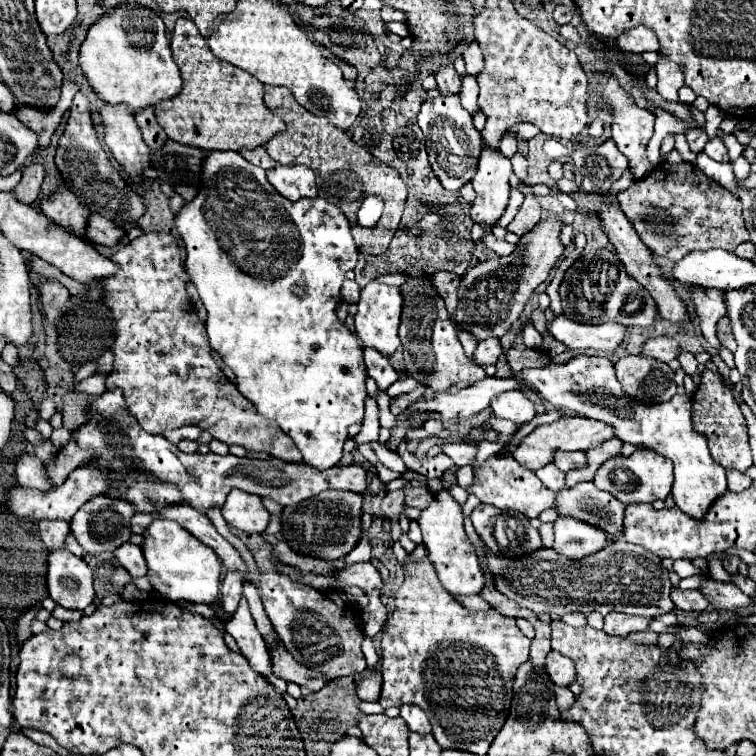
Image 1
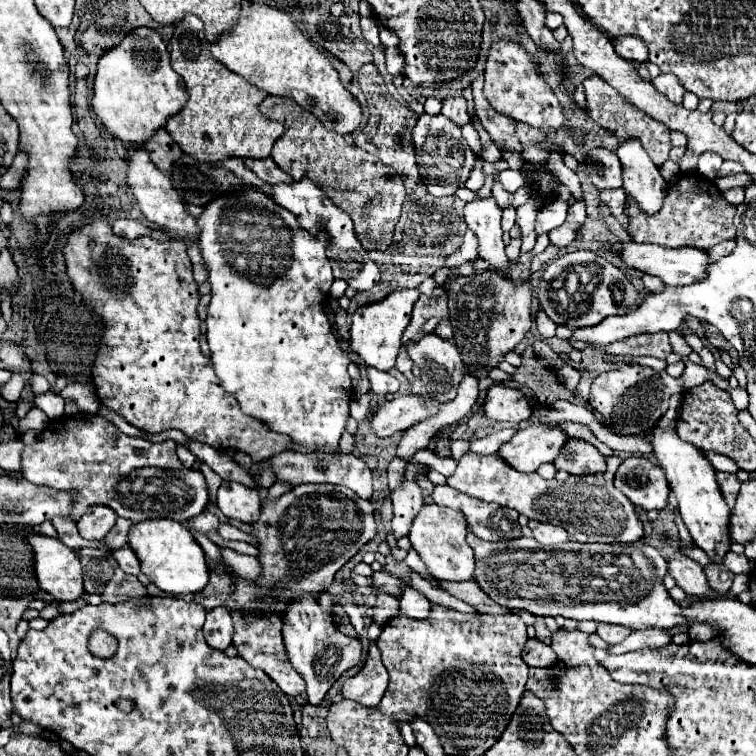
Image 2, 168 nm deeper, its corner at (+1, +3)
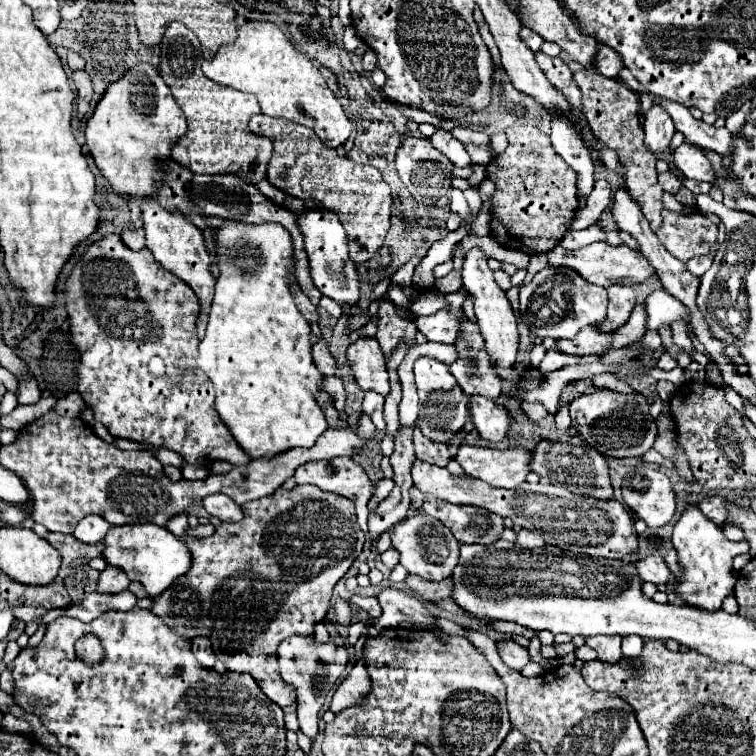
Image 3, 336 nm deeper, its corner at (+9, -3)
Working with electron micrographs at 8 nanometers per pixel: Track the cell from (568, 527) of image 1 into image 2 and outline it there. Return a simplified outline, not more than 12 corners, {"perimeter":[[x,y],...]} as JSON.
{"perimeter":[[539,523],[533,537],[543,545],[569,541],[561,525]]}

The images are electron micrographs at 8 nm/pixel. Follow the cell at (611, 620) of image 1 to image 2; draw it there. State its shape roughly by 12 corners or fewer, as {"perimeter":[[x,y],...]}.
{"perimeter":[[599,623],[597,635],[611,645],[621,643],[631,629]]}

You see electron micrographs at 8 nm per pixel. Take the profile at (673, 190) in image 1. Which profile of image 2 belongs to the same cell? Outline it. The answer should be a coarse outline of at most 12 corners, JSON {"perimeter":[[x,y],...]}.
{"perimeter":[[669,183],[647,215],[629,195],[635,243],[699,247],[735,239],[735,205],[711,185]]}

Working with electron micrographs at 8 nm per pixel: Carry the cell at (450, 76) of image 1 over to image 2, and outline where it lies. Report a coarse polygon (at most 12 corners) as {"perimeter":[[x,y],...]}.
{"perimeter":[[463,95],[443,99],[443,115],[455,123],[469,123]]}

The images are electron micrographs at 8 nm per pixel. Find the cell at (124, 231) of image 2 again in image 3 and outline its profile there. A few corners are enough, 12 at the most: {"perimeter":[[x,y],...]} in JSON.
{"perimeter":[[127,229],[121,239],[133,251],[145,247],[143,229]]}

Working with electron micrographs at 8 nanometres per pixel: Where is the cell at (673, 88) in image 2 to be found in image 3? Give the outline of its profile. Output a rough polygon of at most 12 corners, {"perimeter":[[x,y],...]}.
{"perimeter":[[653,105],[643,117],[647,149],[671,163],[671,117]]}

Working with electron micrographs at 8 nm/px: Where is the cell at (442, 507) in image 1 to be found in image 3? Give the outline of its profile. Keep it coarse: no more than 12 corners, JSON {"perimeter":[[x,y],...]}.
{"perimeter":[[415,513],[391,527],[399,563],[427,581],[451,577],[459,541]]}

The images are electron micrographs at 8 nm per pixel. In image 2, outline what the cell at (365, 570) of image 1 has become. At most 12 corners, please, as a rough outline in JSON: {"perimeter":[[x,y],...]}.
{"perimeter":[[385,571],[373,573],[373,587],[397,595],[401,581]]}

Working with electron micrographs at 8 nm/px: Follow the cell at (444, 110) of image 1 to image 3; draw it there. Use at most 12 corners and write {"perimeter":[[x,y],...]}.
{"perimeter":[[405,137],[397,171],[409,193],[447,195],[453,165],[429,139]]}

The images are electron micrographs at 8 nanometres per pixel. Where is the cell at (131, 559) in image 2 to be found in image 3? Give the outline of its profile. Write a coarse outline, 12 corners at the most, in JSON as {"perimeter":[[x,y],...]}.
{"perimeter":[[101,571],[97,593],[121,593],[129,587],[125,573]]}

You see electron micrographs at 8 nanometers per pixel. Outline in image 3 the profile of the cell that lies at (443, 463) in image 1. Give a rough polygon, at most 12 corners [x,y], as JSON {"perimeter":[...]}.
{"perimeter":[[461,445],[455,459],[469,477],[515,489],[529,473],[523,447]]}

